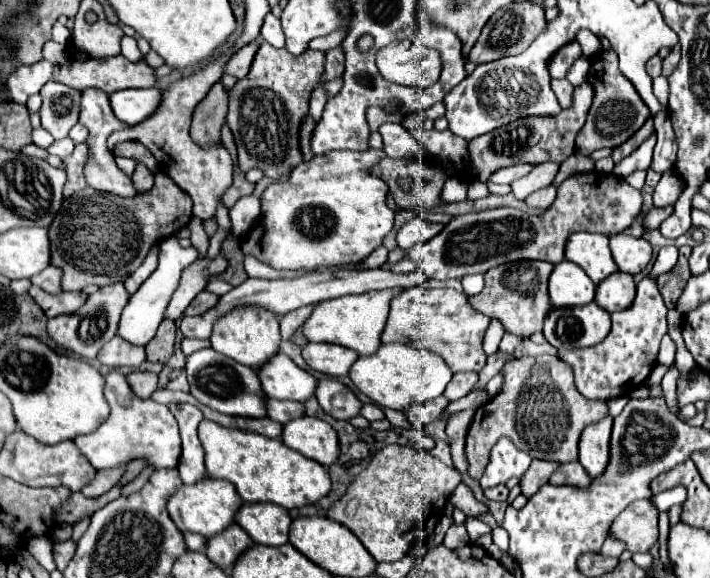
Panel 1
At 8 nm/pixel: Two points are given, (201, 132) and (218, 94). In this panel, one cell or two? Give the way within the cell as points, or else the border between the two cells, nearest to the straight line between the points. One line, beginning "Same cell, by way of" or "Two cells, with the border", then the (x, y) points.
Same cell, by way of (205, 113)

